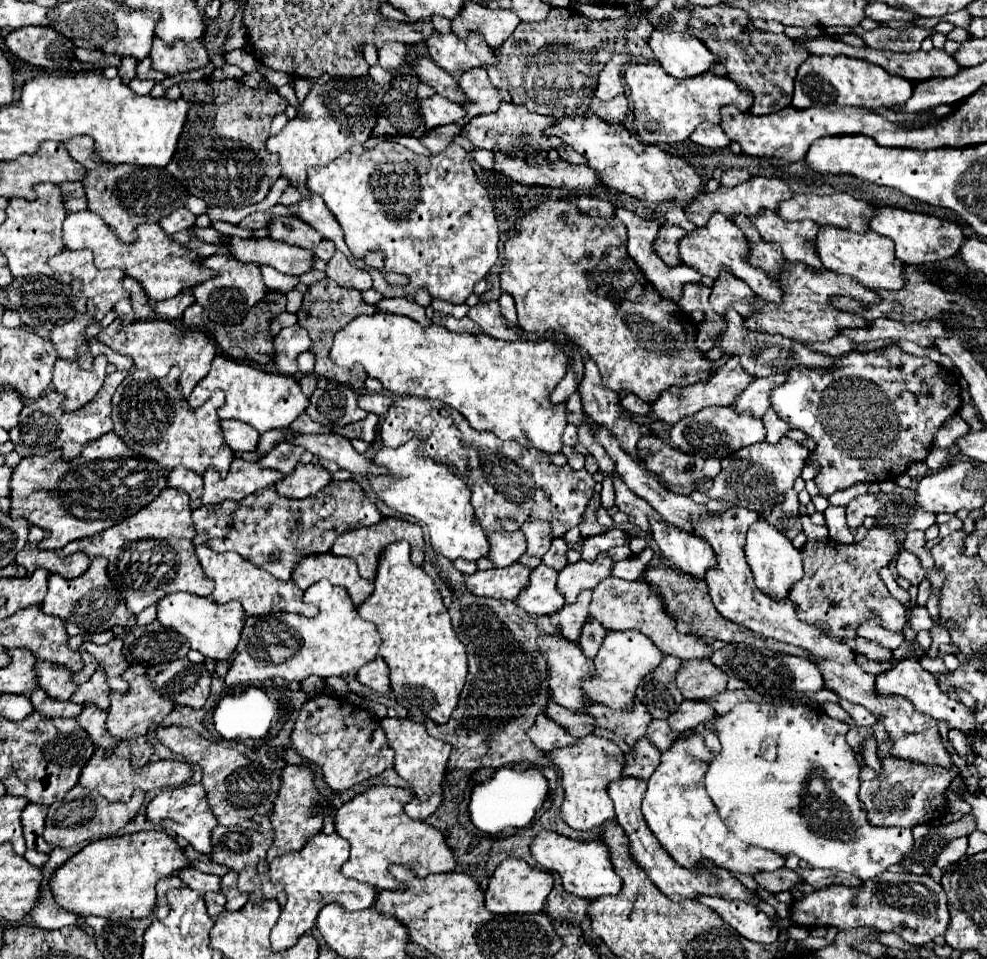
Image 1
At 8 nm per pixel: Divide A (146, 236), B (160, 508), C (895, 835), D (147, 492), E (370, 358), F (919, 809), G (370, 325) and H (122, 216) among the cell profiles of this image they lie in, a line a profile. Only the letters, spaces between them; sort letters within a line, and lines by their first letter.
A
B
C
D
E G
F
H

